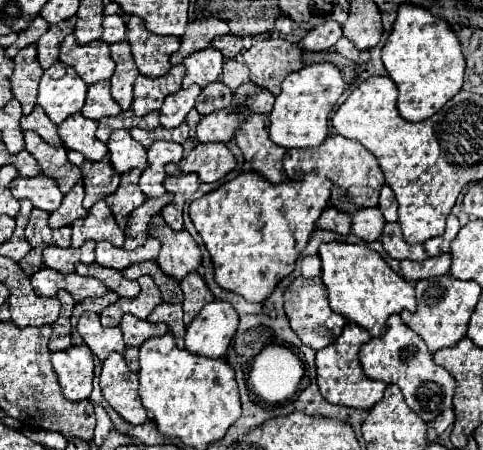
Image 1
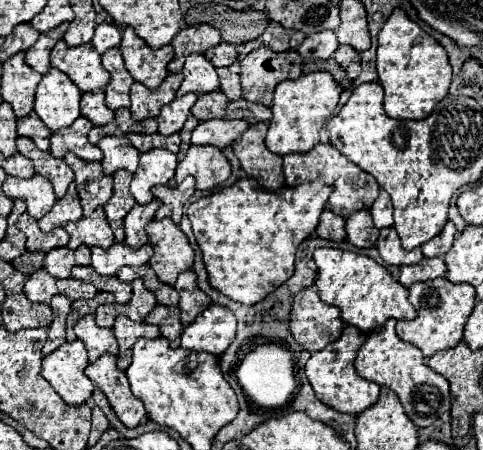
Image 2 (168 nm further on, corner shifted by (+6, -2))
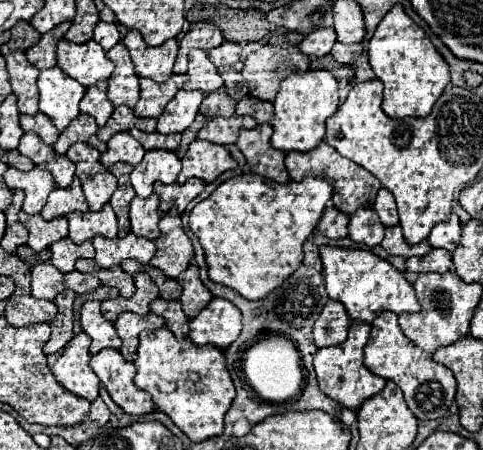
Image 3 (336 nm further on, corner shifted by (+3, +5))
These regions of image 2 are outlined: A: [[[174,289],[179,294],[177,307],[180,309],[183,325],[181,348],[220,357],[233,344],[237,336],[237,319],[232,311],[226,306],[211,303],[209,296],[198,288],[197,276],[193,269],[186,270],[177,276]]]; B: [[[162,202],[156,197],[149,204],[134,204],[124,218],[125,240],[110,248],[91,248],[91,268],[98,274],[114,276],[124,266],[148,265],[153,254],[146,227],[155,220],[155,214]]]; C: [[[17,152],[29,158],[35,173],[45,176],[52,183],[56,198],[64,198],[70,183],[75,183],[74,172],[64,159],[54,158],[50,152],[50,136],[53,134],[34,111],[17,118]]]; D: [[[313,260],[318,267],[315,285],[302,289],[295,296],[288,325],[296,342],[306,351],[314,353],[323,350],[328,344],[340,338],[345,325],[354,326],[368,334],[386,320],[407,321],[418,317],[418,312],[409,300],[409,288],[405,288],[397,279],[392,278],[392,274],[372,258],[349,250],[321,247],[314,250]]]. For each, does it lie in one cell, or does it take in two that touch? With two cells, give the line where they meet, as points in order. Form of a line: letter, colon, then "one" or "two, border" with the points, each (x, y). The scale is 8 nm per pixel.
A: two, border (211, 303), (188, 325), (183, 327)
B: two, border (122, 243), (134, 247), (148, 243)
C: two, border (18, 136), (28, 137), (39, 149), (48, 151)
D: two, border (314, 286), (318, 296), (324, 302), (334, 305), (339, 310), (340, 318), (345, 324)

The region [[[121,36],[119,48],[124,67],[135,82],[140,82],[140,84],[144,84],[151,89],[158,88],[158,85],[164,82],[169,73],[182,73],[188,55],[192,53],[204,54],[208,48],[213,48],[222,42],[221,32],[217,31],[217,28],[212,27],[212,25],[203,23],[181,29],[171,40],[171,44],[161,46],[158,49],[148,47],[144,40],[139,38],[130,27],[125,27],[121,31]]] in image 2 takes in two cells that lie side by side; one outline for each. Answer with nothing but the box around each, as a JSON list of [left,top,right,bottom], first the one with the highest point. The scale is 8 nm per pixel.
[[168,24,222,73],[121,27,174,88]]

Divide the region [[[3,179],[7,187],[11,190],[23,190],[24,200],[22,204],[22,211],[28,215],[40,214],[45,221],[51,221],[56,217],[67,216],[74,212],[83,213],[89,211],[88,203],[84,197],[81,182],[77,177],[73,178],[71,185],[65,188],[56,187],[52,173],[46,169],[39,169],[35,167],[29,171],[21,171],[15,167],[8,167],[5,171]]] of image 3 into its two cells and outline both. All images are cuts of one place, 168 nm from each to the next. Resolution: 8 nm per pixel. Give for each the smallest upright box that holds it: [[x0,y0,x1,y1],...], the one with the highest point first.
[[3,166,56,215],[40,177,89,221]]

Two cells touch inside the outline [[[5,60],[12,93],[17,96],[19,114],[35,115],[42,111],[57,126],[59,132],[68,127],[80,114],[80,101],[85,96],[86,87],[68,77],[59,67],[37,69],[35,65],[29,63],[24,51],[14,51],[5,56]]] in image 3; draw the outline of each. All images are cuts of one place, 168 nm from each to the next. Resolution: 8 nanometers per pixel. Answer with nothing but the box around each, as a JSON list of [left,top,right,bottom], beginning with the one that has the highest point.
[[5,51,40,115],[37,66,86,132]]

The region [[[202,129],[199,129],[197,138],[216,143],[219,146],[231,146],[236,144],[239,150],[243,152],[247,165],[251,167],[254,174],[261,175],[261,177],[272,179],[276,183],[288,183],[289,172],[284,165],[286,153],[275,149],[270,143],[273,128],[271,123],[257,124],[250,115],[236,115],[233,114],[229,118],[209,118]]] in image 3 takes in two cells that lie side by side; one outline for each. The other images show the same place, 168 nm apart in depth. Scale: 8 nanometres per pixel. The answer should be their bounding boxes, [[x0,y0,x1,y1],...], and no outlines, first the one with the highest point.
[[197,114,257,146],[236,123,289,183]]

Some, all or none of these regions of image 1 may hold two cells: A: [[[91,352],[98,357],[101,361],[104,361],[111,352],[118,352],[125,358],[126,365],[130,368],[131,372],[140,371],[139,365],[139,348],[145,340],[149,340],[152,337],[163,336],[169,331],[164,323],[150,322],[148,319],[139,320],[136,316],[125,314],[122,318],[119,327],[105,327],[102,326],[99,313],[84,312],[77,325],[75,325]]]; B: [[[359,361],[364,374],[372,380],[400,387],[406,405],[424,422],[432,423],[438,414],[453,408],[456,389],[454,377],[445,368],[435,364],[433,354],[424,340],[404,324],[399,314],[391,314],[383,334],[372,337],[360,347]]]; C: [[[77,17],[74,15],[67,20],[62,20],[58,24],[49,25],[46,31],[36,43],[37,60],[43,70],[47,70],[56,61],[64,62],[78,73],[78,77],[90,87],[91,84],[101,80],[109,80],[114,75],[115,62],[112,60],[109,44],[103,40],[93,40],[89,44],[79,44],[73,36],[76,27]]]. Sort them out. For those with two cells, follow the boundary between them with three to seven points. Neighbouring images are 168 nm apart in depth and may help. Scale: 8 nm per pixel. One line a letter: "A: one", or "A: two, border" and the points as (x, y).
A: two, border (119, 326), (125, 344), (123, 355)
B: one
C: two, border (72, 34), (70, 33), (59, 44), (59, 60)

